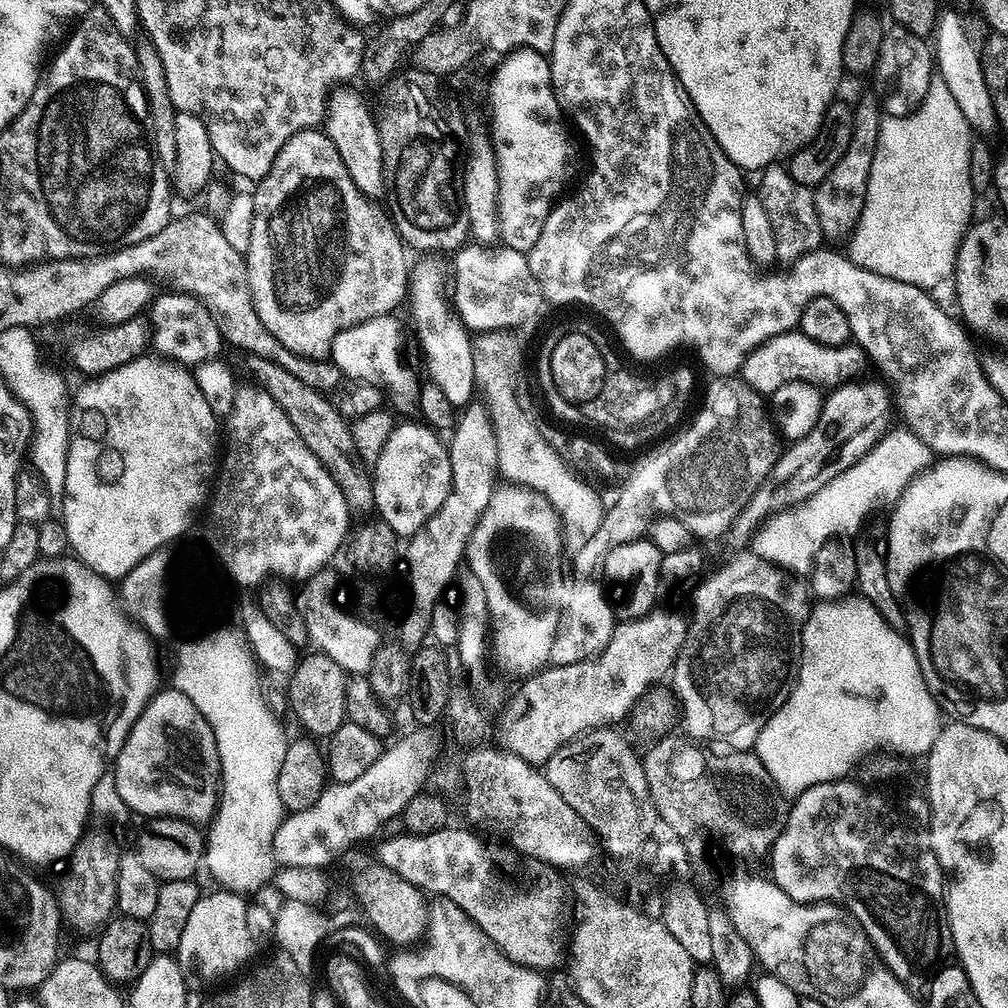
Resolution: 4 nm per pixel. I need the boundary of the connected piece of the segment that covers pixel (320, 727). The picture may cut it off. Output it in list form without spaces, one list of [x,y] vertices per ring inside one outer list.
[[[312,650],[309,656],[301,655],[297,659],[295,670],[290,673],[287,680],[288,704],[301,726],[305,728],[301,728],[305,733],[316,738],[327,738],[333,736],[338,726],[345,724],[348,715],[346,710],[348,676],[342,670],[342,666],[334,662],[334,658],[319,650]]]

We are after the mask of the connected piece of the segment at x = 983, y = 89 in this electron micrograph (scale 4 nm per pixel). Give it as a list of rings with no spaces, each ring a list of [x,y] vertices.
[[[956,12],[943,13],[934,26],[934,68],[938,79],[946,82],[954,102],[958,102],[958,110],[962,110],[962,118],[966,118],[973,133],[995,133],[998,128],[996,111],[990,98],[990,90],[986,86],[986,78],[982,74],[980,54],[977,45],[972,45],[972,40]]]

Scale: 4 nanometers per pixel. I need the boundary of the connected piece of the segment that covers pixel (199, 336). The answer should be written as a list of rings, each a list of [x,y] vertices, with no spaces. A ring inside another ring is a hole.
[[[171,290],[165,296],[157,295],[150,305],[150,344],[163,357],[175,360],[181,366],[195,366],[203,360],[215,360],[225,347],[224,338],[199,296],[190,292]]]

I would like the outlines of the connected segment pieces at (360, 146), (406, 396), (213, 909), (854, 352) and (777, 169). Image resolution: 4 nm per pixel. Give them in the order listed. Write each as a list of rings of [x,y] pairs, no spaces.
[[[336,86],[329,91],[322,128],[327,132],[330,142],[334,142],[338,158],[342,158],[342,166],[346,166],[354,186],[358,186],[358,190],[366,197],[380,198],[385,195],[385,190],[378,120],[373,109],[372,112],[368,109],[367,102],[348,87],[352,86]]]
[[[392,314],[375,316],[358,326],[342,330],[338,338],[334,338],[330,359],[351,380],[377,384],[389,397],[397,396],[402,403],[415,405],[418,400],[418,379],[410,369],[404,368],[404,332],[396,318]]]
[[[220,894],[224,896],[201,895],[200,900],[190,910],[186,930],[182,930],[182,942],[174,953],[180,969],[189,981],[201,980],[208,984],[235,968],[240,968],[251,956],[256,956],[264,948],[264,943],[273,935],[273,913],[260,904],[251,904],[251,899],[240,894]]]
[[[793,330],[770,338],[750,352],[744,359],[742,379],[761,394],[774,393],[792,380],[808,381],[817,386],[839,386],[863,377],[860,375],[864,372],[864,364],[864,349],[855,342],[842,346],[824,346],[806,338],[806,334]]]
[[[779,163],[768,165],[759,173],[760,189],[758,195],[763,209],[766,210],[767,217],[770,218],[770,226],[774,228],[774,242],[776,243],[776,258],[782,265],[795,265],[796,261],[806,252],[813,251],[821,243],[820,227],[818,226],[818,216],[816,207],[812,201],[813,193],[809,189],[802,187],[798,182],[794,182],[794,178],[789,174],[787,167],[781,166]]]

